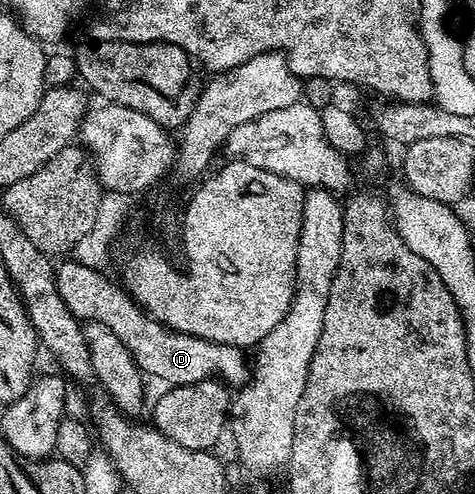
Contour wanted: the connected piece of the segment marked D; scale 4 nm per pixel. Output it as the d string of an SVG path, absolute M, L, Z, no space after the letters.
M65 259L55 269L54 279L61 299L79 320L104 324L131 352L137 366L147 377L158 378L168 386L187 386L206 379L218 379L230 388L241 388L252 377L248 358L237 346L200 340L199 337L177 333L149 317L140 305L119 284L106 278L103 271Z

